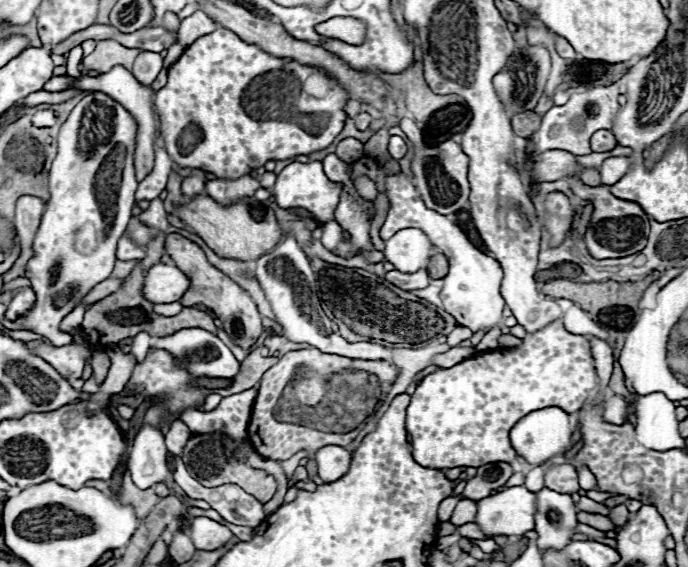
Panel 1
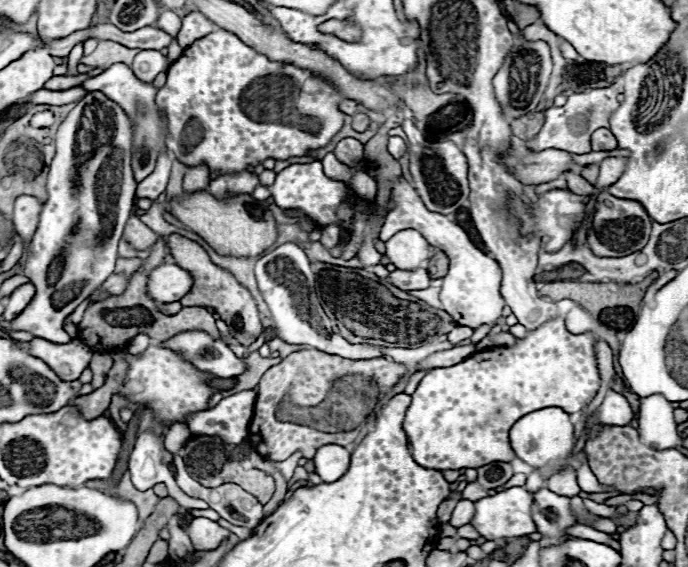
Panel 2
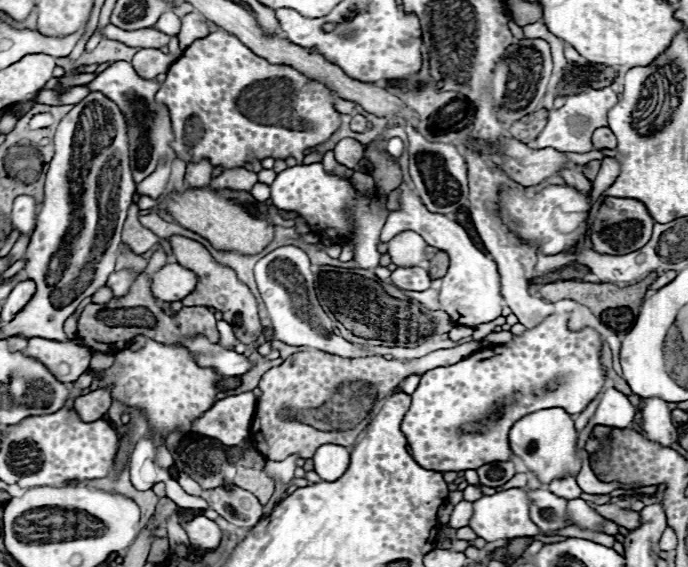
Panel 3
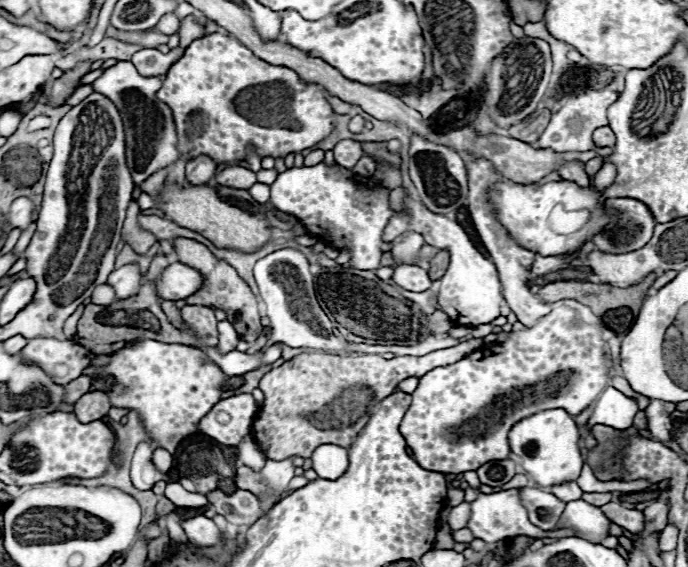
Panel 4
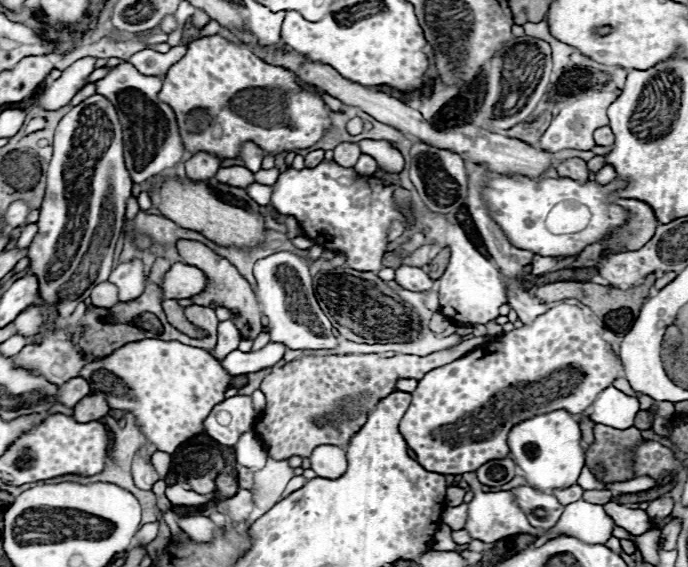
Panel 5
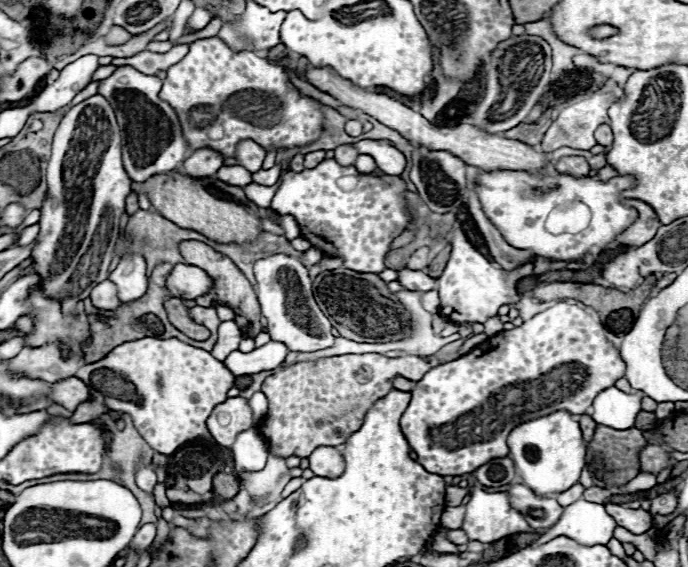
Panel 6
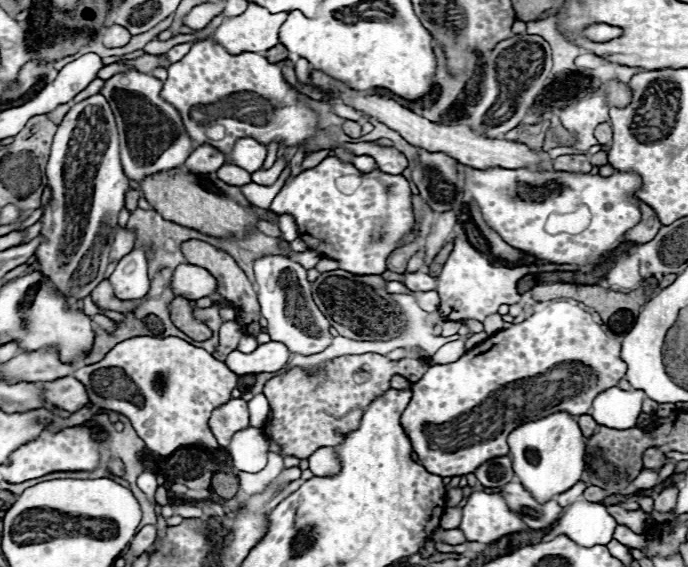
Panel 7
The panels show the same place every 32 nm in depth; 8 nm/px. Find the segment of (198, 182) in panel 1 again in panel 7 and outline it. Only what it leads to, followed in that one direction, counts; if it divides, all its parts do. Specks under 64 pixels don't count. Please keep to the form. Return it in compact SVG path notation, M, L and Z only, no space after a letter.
M204 144L204 146L196 148L196 150L188 156L188 160L184 162L184 166L188 168L188 172L214 174L214 172L220 168L220 164L224 164L224 160L226 160L226 156L224 156L220 150L216 150L216 148L212 148L212 146Z

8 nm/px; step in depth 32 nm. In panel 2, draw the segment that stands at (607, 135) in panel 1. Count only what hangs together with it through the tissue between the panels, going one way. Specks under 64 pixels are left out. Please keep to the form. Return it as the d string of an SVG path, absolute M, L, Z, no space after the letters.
M600 128L592 134L592 150L614 150L616 146L616 138L608 128Z

